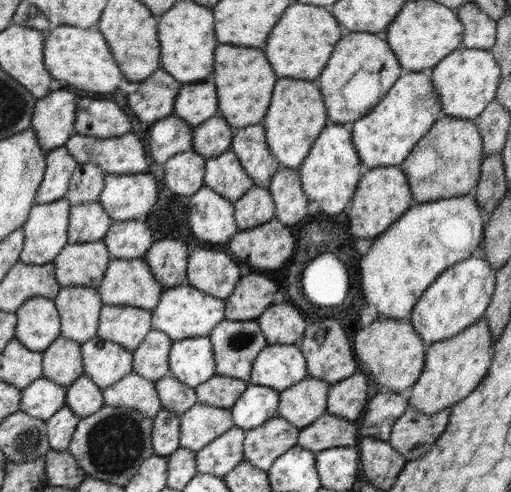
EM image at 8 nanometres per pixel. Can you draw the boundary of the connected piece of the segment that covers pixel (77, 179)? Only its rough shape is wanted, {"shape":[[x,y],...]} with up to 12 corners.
{"shape":[[79,164],[65,198],[76,206],[98,201],[105,170]]}

